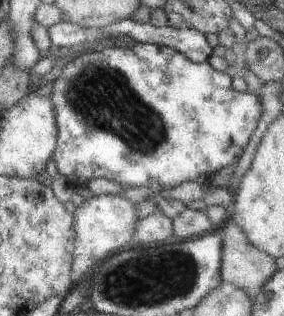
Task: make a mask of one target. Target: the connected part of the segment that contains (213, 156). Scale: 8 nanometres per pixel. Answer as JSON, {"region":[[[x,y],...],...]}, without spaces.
{"region":[[[136,42],[129,48],[119,48],[111,46],[101,51],[82,52],[72,58],[60,72],[60,75],[53,82],[51,100],[54,104],[55,124],[57,127],[57,146],[52,159],[57,165],[60,175],[66,177],[67,183],[74,188],[86,186],[92,178],[106,178],[120,182],[127,187],[148,187],[149,185],[159,187],[176,187],[185,181],[194,180],[198,175],[215,175],[225,165],[236,164],[237,157],[242,155],[248,145],[252,133],[258,125],[262,108],[258,97],[249,93],[236,92],[232,90],[232,77],[222,71],[212,68],[208,61],[193,62],[185,55],[176,51],[173,47],[161,46],[158,44]]]}

